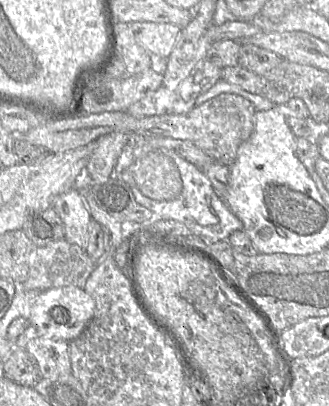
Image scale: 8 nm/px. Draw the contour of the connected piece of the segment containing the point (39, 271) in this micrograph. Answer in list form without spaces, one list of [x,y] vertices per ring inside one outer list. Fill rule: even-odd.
[[[63,238],[44,247],[35,248],[27,277],[22,284],[18,285],[27,290],[41,292],[64,286],[76,286],[83,289],[95,266],[96,262],[91,260],[82,247],[70,244]]]

